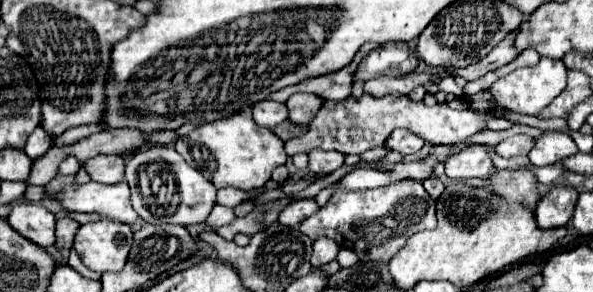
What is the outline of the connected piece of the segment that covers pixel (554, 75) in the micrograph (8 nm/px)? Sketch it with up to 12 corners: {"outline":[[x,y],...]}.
{"outline":[[541,57],[489,91],[515,113],[539,115],[567,87],[559,59]]}

